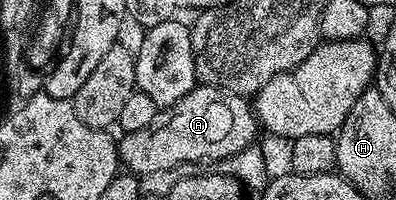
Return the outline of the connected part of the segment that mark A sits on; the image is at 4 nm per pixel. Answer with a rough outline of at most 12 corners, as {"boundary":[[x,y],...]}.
{"boundary":[[195,85],[117,140],[138,177],[251,146],[243,96]]}

